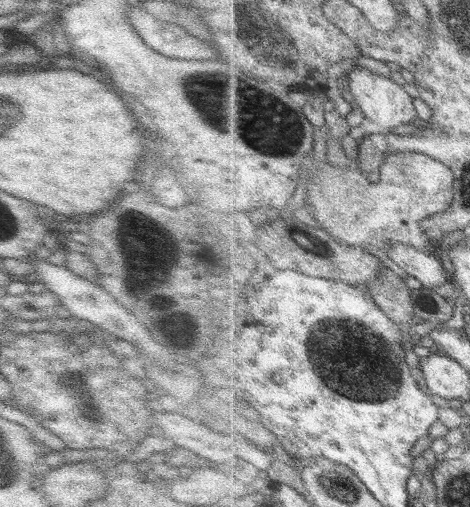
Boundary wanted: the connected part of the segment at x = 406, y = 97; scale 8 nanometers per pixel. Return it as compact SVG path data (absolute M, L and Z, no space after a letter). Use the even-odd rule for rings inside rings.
M356 66L349 75L350 88L355 102L360 106L365 118L379 123L386 128L398 128L404 124L412 124L418 118L418 110L414 104L415 94L411 94L407 88L397 84L392 77L385 78L375 72Z

